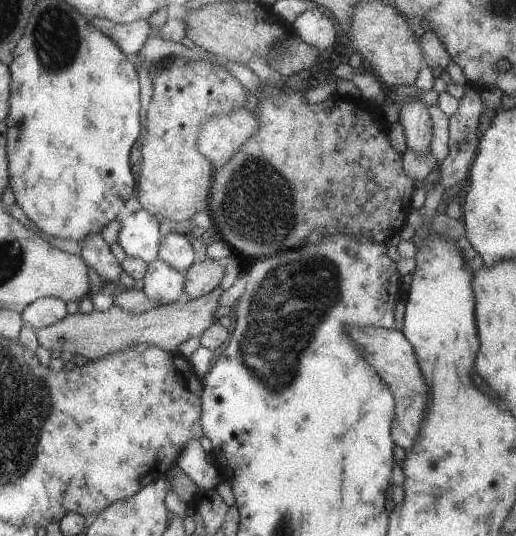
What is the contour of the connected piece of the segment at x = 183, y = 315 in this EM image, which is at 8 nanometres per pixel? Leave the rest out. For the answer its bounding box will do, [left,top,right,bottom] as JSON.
[36,286,224,360]

